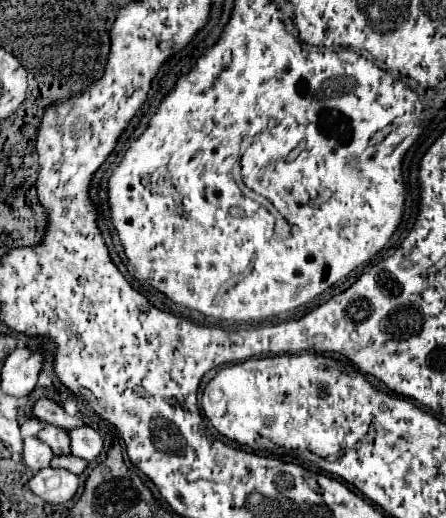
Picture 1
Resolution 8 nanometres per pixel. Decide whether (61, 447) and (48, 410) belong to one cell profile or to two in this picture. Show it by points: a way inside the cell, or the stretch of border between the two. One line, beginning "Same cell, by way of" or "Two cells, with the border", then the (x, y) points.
Two cells, with the border (44, 423), (53, 424), (54, 426), (59, 426), (60, 428), (63, 428), (64, 430), (68, 431)

